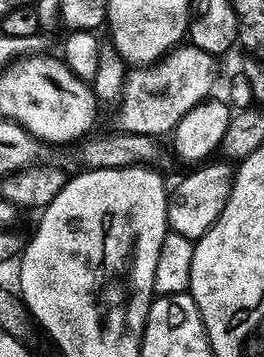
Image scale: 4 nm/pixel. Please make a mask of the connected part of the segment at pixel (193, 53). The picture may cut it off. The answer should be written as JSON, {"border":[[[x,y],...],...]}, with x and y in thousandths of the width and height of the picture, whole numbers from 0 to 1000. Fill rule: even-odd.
{"border":[[[723,123],[648,137],[580,179],[508,185],[462,227],[462,266],[443,283],[447,347],[466,373],[580,387],[655,373],[682,331],[735,294],[784,277],[818,224],[822,165]]]}

